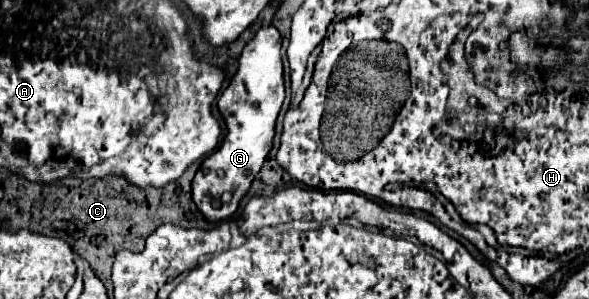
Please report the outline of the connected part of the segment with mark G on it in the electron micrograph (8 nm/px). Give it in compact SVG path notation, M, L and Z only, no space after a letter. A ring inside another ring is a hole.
M261 28L243 48L239 66L229 86L221 92L217 108L225 120L225 136L221 146L209 154L201 172L197 172L192 183L192 198L206 218L229 218L236 212L239 200L249 190L257 172L261 170L273 142L275 120L285 100L283 66L281 66L281 36L277 28ZM205 170L209 172L205 172ZM216 199L219 204L213 204Z

